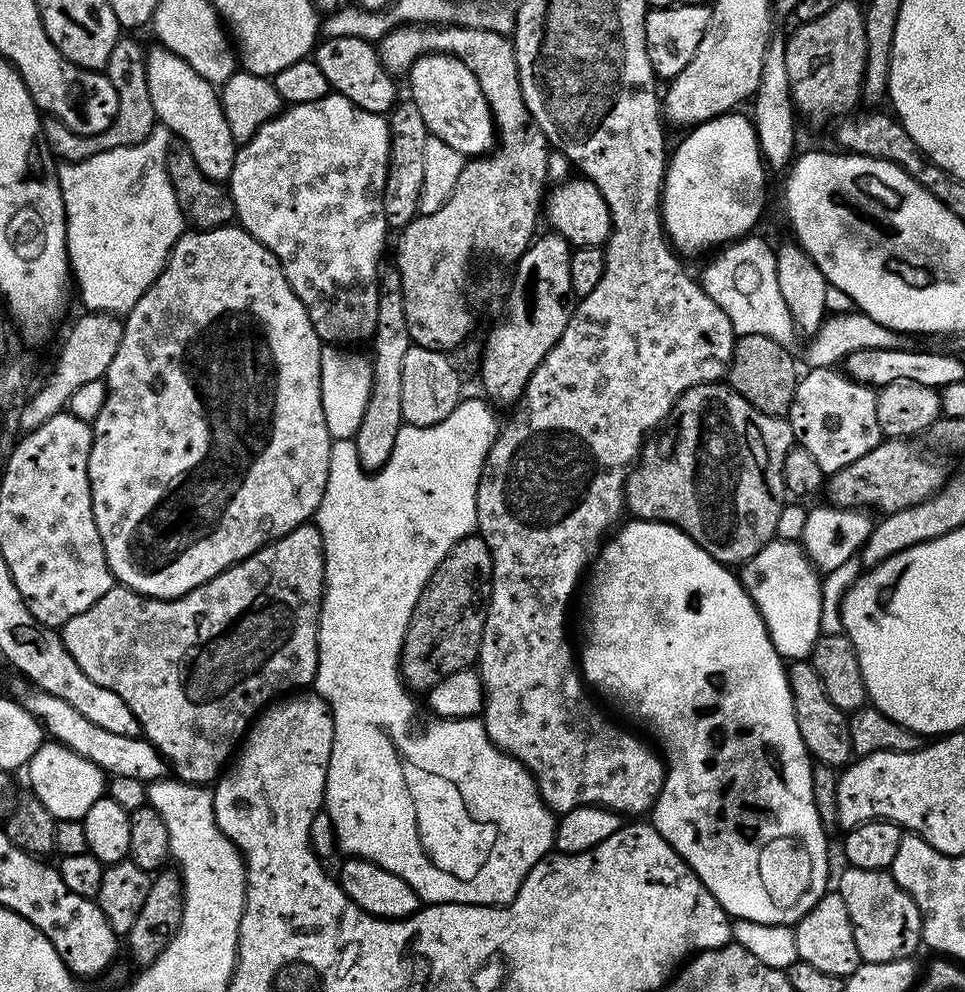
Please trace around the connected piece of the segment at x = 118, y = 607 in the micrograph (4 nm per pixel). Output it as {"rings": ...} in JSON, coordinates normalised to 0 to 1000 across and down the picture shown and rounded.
{"rings":[[[320,526],[301,534],[301,538],[289,540],[280,545],[275,552],[268,552],[253,565],[248,565],[242,571],[230,575],[218,587],[197,595],[179,605],[165,605],[159,601],[148,601],[138,597],[136,593],[118,591],[97,611],[85,615],[85,619],[77,619],[64,630],[64,644],[73,663],[81,667],[85,679],[102,692],[110,696],[118,696],[131,712],[143,724],[148,745],[154,746],[166,761],[170,763],[173,773],[180,777],[181,785],[190,786],[192,790],[219,791],[229,781],[230,775],[237,769],[238,763],[246,757],[260,729],[279,713],[287,704],[302,699],[304,696],[315,696],[326,686],[330,671],[330,635],[332,634],[332,612],[336,606],[336,547],[334,538],[326,527]]]}

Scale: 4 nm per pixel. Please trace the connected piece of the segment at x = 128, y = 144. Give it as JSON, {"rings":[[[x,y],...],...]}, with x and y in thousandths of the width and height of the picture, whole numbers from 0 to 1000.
{"rings":[[[126,38],[118,46],[118,54],[114,54],[110,75],[122,95],[122,111],[118,123],[110,127],[102,135],[81,135],[73,131],[62,121],[47,120],[44,125],[44,136],[50,150],[54,152],[59,162],[73,164],[85,163],[87,160],[97,159],[107,153],[122,151],[123,149],[140,149],[148,146],[158,133],[162,132],[164,122],[160,113],[160,106],[155,103],[155,92],[152,87],[152,63],[150,60],[150,45],[141,40]]]}

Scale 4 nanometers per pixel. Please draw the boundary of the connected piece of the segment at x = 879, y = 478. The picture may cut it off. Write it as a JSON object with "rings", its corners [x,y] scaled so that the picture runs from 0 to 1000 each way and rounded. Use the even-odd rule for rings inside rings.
{"rings":[[[913,443],[902,458],[889,462],[889,466],[881,466],[881,470],[873,470],[873,474],[857,481],[857,507],[888,514],[909,512],[909,517],[919,518],[960,506],[960,502],[974,495],[980,487],[977,470],[965,460],[965,455],[962,456],[956,456],[944,443]]]}

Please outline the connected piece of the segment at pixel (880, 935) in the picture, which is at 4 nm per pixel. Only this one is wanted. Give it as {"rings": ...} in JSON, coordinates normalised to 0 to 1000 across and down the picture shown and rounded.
{"rings":[[[882,873],[876,874],[876,879],[870,883],[868,898],[873,909],[877,909],[877,917],[881,921],[881,929],[885,933],[885,950],[889,950],[889,962],[892,969],[897,972],[906,970],[926,970],[927,968],[940,968],[946,963],[949,955],[954,955],[953,918],[948,909],[926,889],[923,878],[907,879],[906,877],[893,877]]]}

